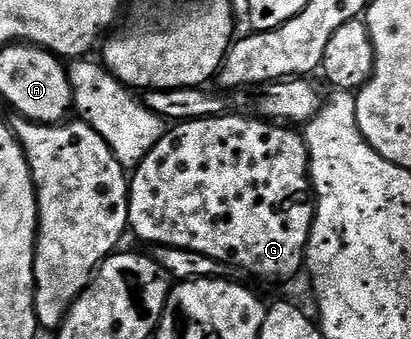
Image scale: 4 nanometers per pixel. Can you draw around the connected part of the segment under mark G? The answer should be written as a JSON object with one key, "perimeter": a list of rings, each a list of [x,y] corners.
{"perimeter":[[[236,111],[230,113],[218,117],[203,117],[197,121],[179,122],[175,127],[169,128],[160,142],[146,155],[146,159],[142,159],[142,163],[135,166],[128,187],[128,223],[131,232],[133,234],[136,232],[144,241],[152,241],[153,246],[169,245],[198,251],[202,255],[210,255],[210,259],[223,261],[225,266],[237,265],[238,268],[245,269],[256,277],[265,277],[268,281],[288,281],[299,269],[301,272],[305,268],[308,236],[312,230],[314,190],[312,178],[308,175],[308,148],[303,136],[297,130],[295,133],[292,130],[295,128],[287,124],[241,115]]]}

